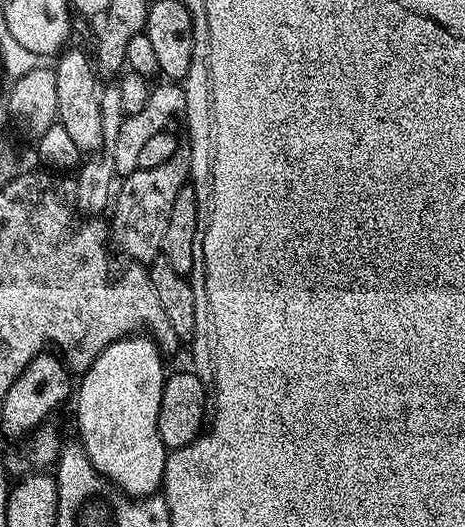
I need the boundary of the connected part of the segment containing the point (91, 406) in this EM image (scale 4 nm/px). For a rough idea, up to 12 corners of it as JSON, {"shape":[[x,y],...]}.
{"shape":[[109,344],[74,395],[93,468],[133,498],[162,487],[164,355]]}

